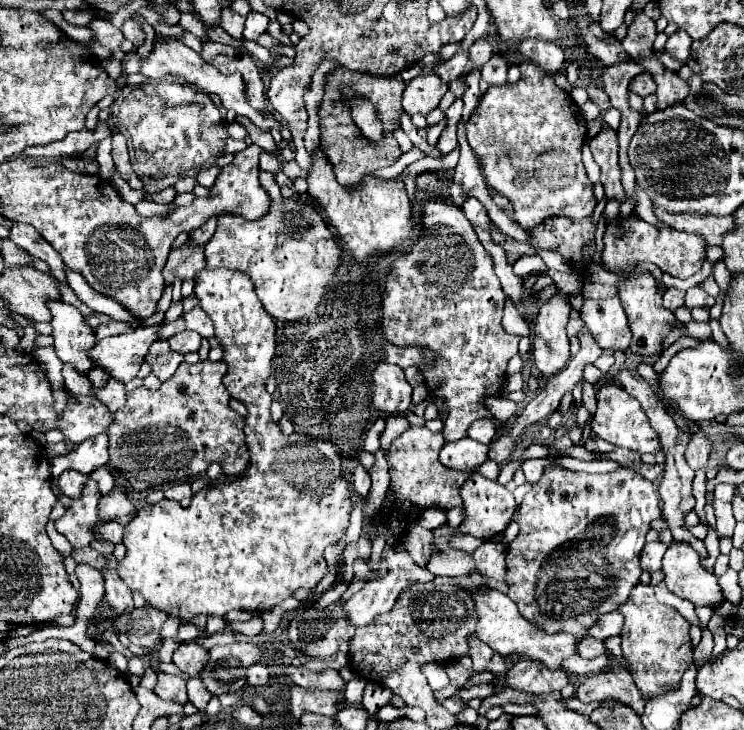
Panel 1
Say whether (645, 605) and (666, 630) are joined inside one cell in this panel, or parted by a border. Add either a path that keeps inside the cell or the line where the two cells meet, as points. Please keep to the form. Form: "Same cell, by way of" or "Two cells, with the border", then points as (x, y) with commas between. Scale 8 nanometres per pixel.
Same cell, by way of (648, 623)

